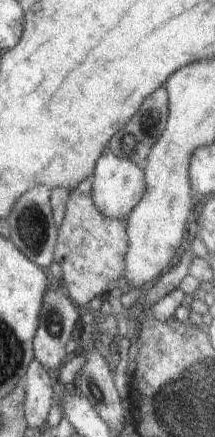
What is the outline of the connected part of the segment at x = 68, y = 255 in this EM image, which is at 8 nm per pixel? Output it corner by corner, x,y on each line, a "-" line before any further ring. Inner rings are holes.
82,181
78,187
69,190
66,215
57,229
57,240
53,261
62,267
62,286
69,298
80,309
85,309
94,297
108,296
108,286
122,277
124,255
128,249
125,221
110,219
98,211
92,201
92,182

